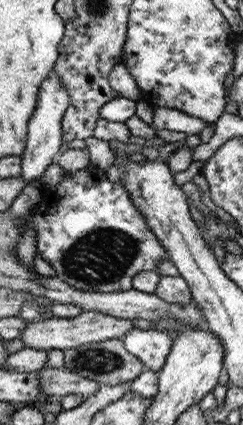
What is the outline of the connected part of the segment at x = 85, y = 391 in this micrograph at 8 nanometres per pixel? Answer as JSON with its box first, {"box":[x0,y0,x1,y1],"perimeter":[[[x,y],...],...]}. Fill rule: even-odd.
{"box":[37,366,101,400],"perimeter":[[[45,366],[37,371],[39,375],[39,385],[41,385],[40,395],[50,397],[53,395],[59,400],[67,394],[81,394],[88,398],[99,390],[101,384],[91,381],[78,373],[73,373],[65,366],[53,368]]]}

